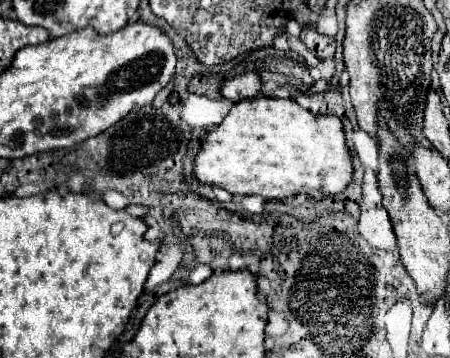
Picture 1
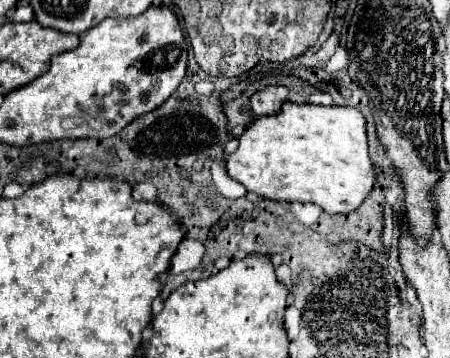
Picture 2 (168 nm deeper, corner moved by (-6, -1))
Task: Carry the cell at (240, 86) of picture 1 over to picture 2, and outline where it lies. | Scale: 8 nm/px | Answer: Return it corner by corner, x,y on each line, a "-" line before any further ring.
270,85
264,87
260,91
256,91
250,97
250,107
254,115
270,115
270,113
278,113
282,103
286,101
288,89
284,85

